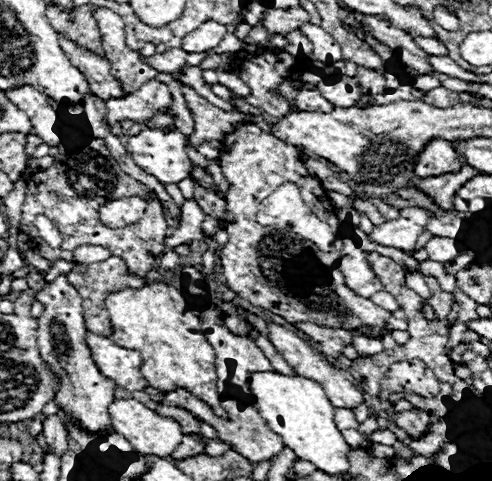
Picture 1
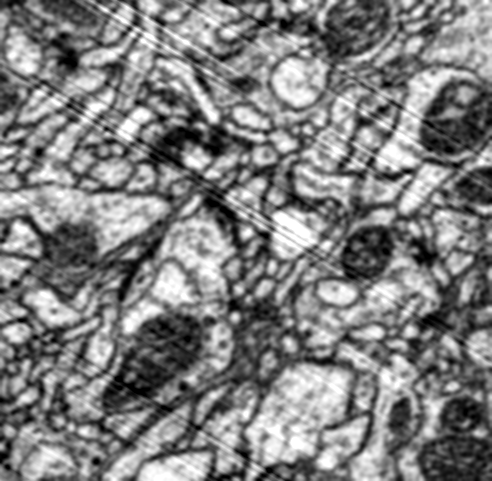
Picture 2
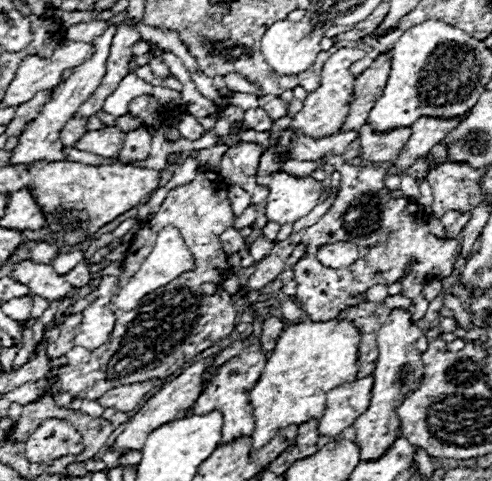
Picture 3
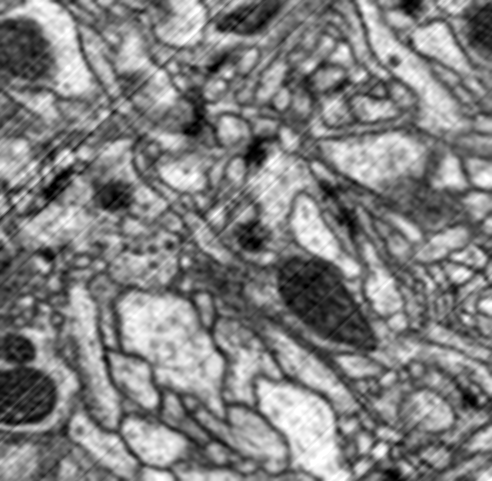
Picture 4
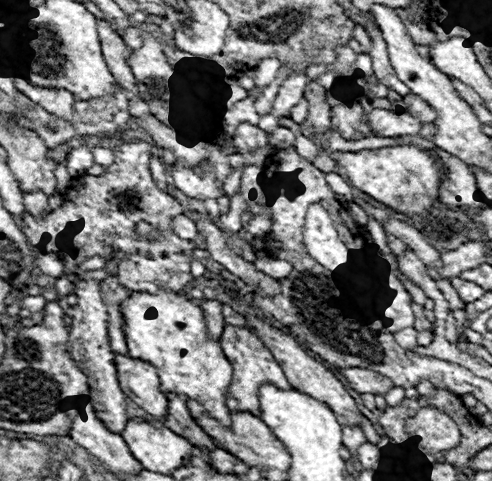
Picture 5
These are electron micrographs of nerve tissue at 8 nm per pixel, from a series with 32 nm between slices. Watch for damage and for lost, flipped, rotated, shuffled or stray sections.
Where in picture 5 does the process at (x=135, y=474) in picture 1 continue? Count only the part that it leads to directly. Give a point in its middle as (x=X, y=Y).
(x=111, y=447)

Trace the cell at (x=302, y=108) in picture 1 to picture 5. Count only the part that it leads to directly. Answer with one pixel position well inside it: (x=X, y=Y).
(x=347, y=119)

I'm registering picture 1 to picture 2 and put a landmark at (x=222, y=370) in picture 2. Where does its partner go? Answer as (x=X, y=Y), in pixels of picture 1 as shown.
(x=236, y=289)

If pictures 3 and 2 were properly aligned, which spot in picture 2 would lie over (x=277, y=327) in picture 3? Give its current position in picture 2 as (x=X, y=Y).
(x=275, y=362)

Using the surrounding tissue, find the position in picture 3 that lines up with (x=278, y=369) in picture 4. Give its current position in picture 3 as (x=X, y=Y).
(x=200, y=399)

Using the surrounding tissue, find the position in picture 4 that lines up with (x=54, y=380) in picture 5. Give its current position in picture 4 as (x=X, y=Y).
(x=47, y=379)

